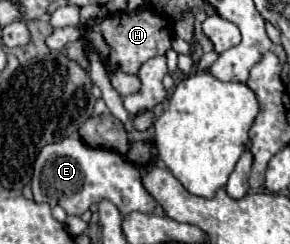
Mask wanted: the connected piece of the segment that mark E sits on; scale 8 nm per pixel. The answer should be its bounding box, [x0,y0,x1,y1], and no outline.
[32,140,158,218]

